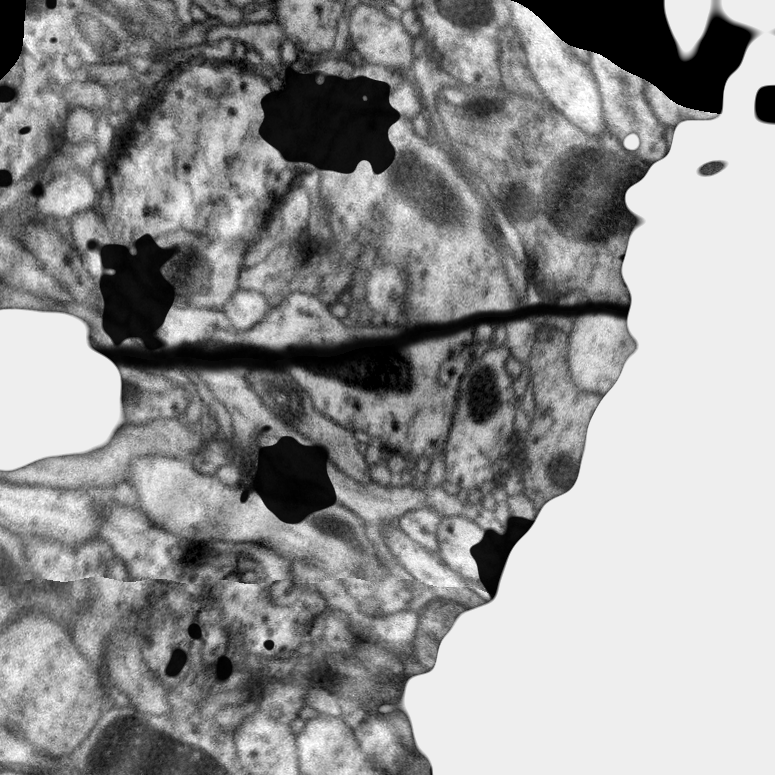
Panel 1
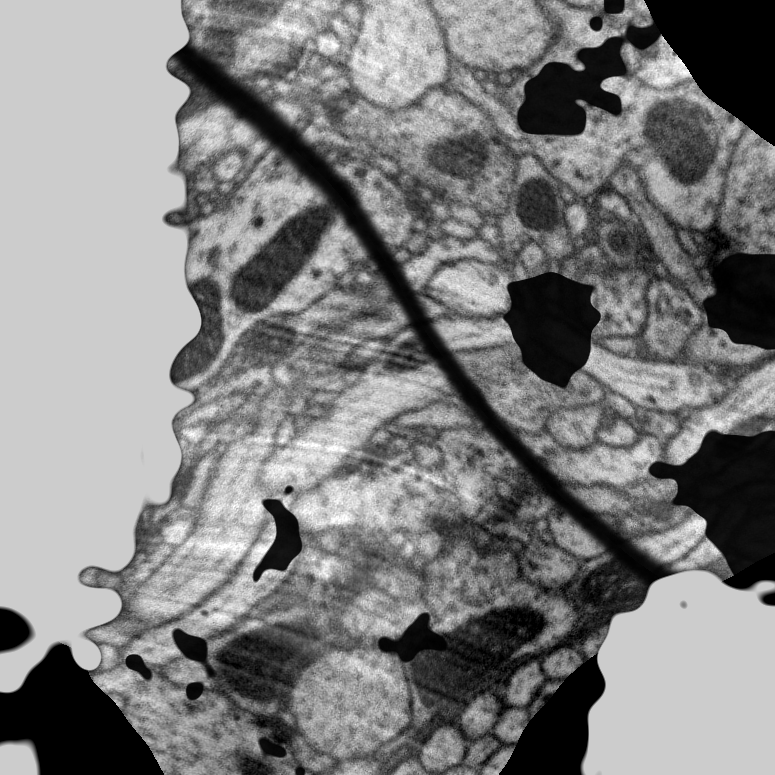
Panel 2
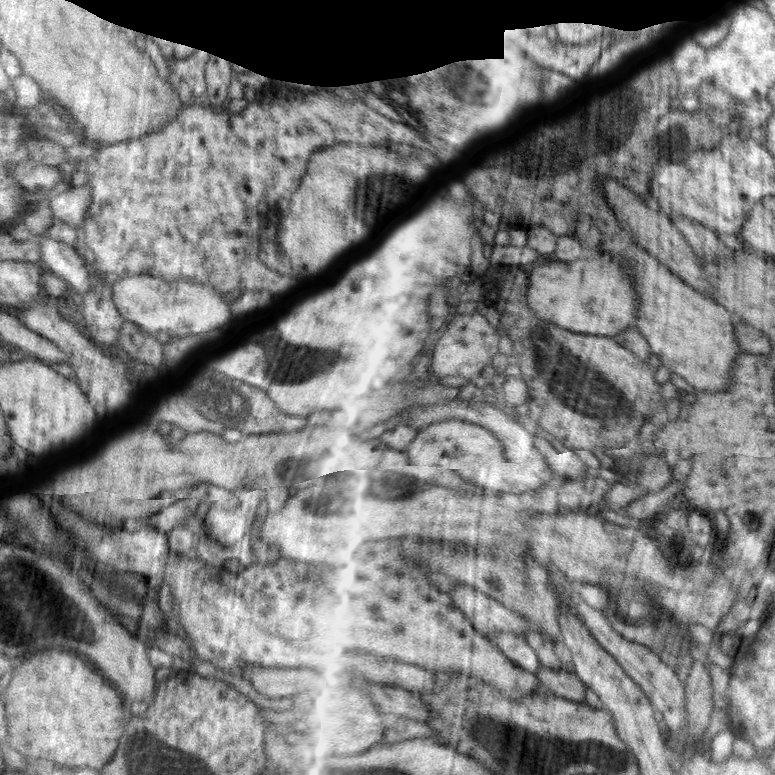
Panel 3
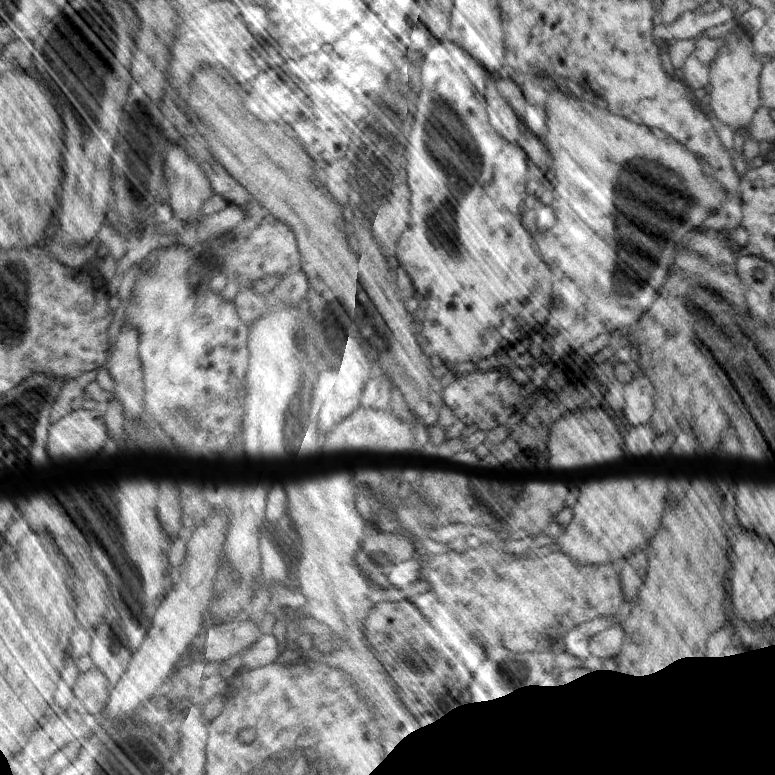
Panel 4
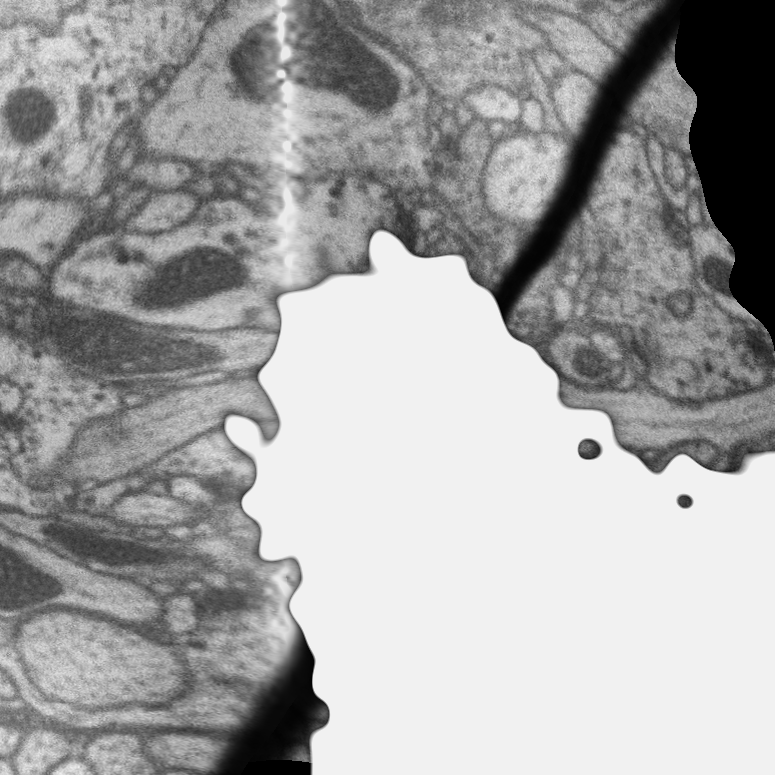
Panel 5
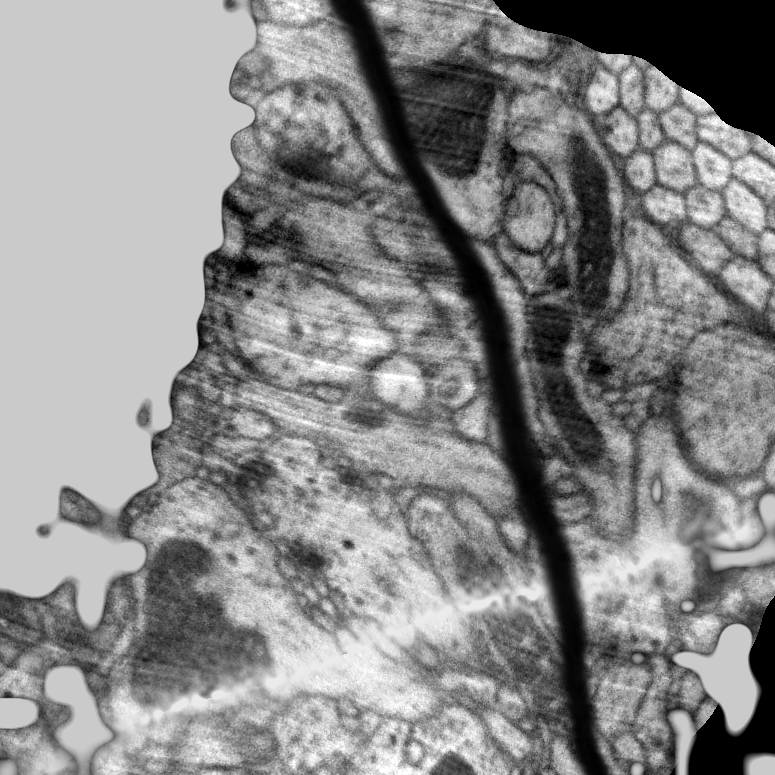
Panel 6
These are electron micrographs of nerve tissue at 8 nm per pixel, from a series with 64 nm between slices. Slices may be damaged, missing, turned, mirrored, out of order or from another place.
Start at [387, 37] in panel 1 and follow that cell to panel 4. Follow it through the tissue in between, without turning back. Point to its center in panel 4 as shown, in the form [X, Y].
[733, 78]

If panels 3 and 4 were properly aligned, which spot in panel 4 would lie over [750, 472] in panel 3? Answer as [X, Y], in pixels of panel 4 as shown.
[477, 597]

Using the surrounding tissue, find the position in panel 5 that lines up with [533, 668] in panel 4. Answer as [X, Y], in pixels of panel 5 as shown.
[706, 250]

